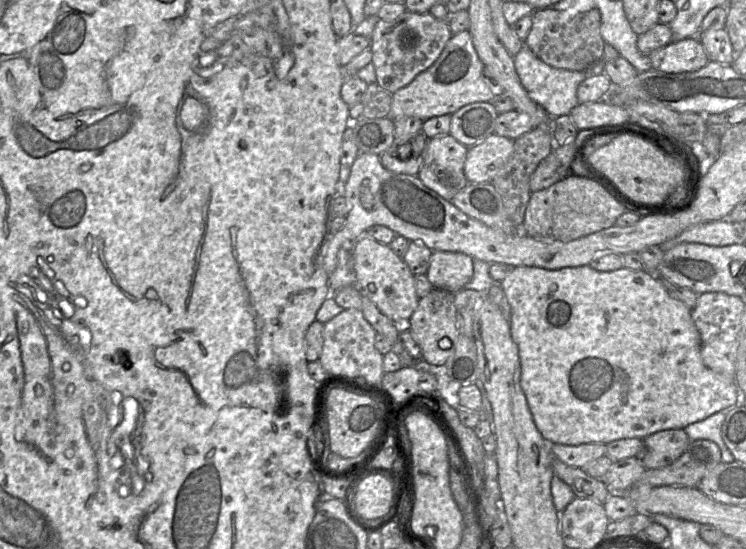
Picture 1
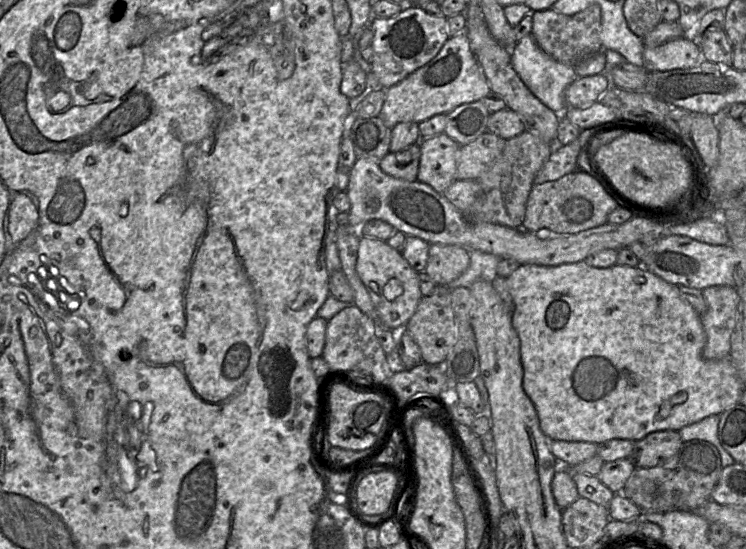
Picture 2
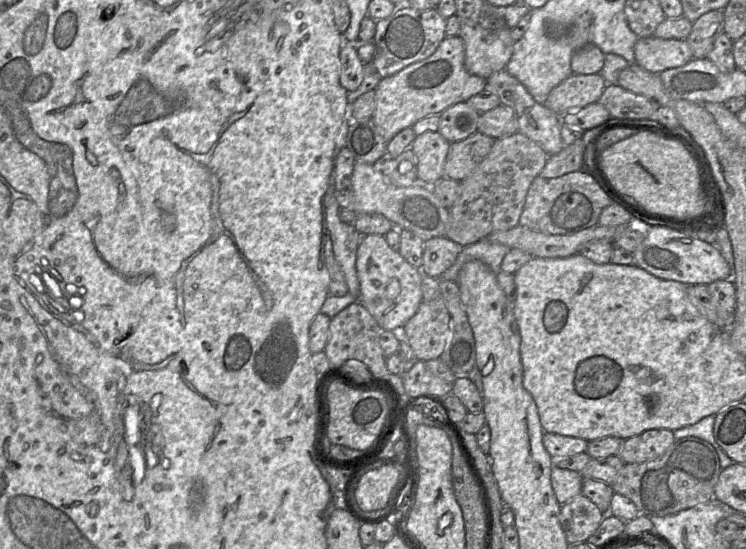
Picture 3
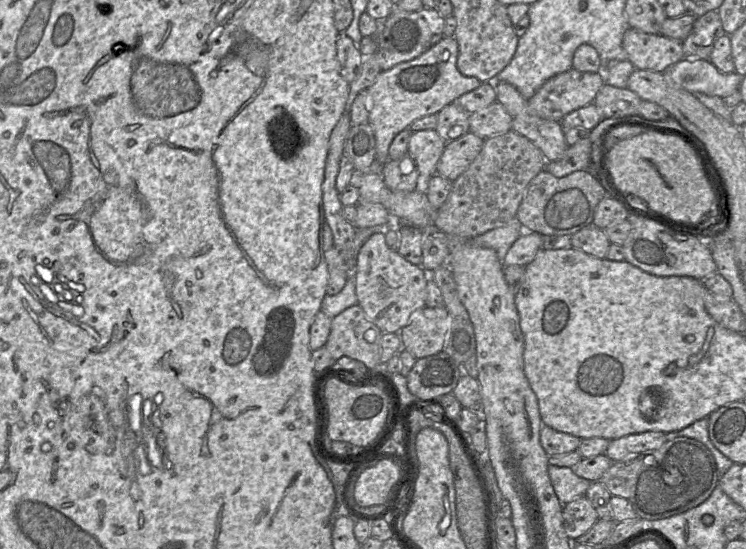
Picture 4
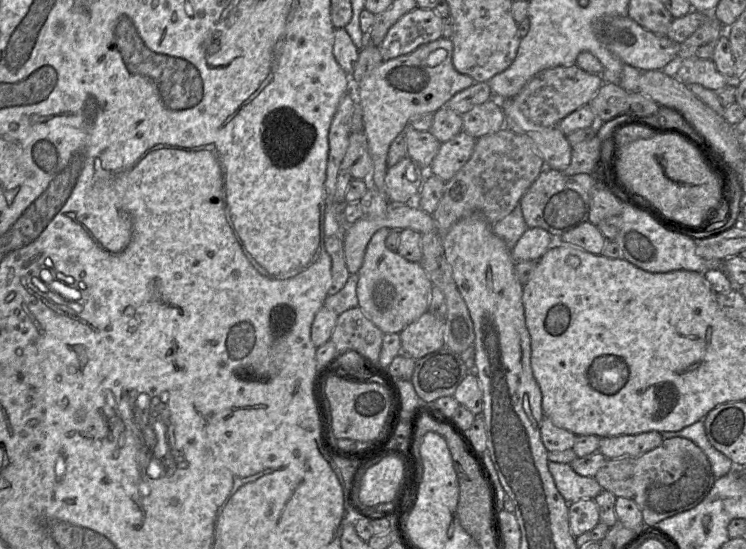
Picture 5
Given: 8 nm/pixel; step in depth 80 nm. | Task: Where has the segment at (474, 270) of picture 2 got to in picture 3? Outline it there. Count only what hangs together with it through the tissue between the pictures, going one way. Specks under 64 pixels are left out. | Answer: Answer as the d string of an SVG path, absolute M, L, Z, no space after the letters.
M483 238L473 244L463 246L454 264L439 278L441 280L456 281L462 266L471 260L480 260L485 263L495 274L501 271L504 256L511 248L501 243L492 242Z

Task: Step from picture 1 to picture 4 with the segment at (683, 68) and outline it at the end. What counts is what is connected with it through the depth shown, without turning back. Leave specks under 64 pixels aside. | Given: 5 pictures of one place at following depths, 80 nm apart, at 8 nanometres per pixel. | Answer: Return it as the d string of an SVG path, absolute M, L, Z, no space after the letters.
M638 29L625 31L622 46L635 69L665 72L683 59L682 42Z

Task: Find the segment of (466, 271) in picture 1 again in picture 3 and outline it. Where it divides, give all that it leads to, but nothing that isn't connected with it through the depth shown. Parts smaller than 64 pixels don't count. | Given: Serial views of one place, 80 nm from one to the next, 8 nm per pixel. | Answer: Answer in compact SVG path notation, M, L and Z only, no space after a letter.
M446 236L433 237L424 241L422 273L439 278L454 264L462 249L462 245Z

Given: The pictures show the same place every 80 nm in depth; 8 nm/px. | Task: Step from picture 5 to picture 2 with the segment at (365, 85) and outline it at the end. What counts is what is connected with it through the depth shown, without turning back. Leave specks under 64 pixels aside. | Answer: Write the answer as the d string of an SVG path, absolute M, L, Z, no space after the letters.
M461 32L451 36L430 62L386 89L385 92L379 118L389 129L392 129L401 122L420 123L434 115L447 114L462 104L481 100L491 90L471 51L466 33Z

